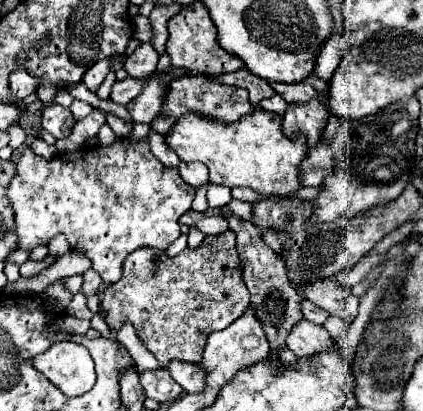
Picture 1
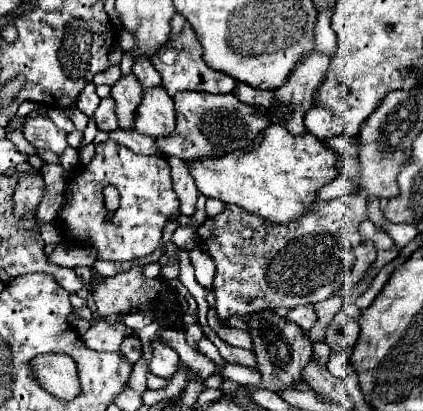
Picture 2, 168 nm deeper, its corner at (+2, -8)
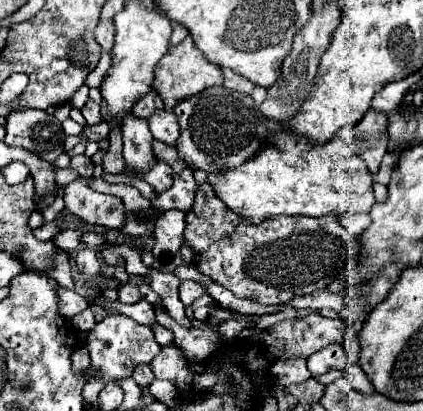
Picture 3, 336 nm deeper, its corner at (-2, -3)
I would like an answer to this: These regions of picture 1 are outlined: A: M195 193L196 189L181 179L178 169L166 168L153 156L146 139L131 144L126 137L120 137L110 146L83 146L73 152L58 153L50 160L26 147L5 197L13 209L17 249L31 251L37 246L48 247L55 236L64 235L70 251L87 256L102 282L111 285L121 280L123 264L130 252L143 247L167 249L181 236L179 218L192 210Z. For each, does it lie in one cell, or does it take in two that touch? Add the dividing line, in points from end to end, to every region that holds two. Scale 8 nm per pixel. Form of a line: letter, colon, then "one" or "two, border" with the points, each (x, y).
A: one

